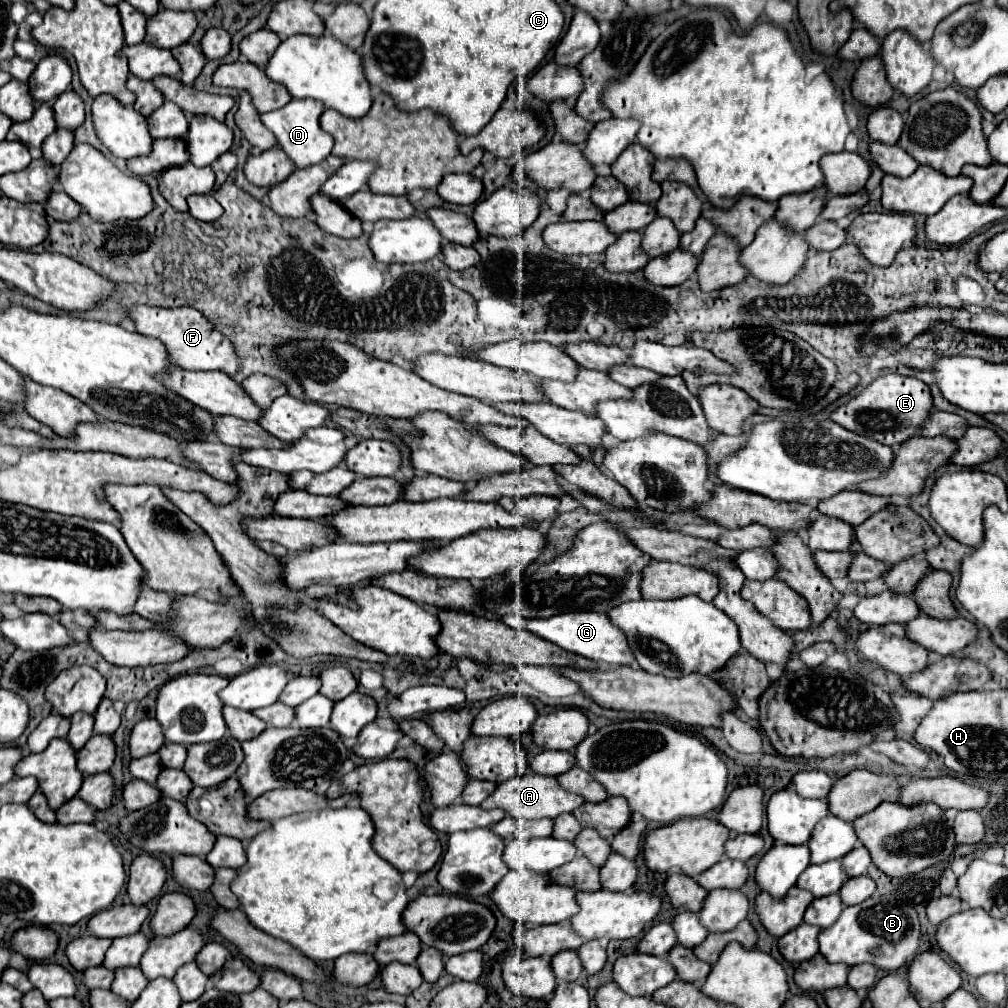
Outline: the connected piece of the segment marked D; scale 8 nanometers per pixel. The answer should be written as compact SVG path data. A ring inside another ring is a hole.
M292 99L282 109L260 115L260 121L274 133L274 137L278 141L278 147L290 157L290 161L296 169L316 165L332 153L334 139L326 131L322 131L322 127L318 125L318 119L320 119L322 111L324 111L324 105L314 101L314 99L298 99L298 101Z

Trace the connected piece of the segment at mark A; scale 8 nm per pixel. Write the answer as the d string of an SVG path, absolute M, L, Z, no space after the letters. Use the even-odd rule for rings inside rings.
M518 775L506 783L500 783L494 793L490 795L490 799L486 799L486 803L480 803L482 809L504 809L508 815L512 815L514 819L554 819L562 813L572 813L574 809L578 809L584 803L582 797L564 791L556 779L552 777L544 777L544 775Z

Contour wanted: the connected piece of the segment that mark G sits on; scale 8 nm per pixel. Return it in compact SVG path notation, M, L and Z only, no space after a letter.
M568 611L560 615L552 615L548 619L530 619L528 621L528 631L556 643L558 647L582 655L586 659L592 659L596 663L608 663L608 665L632 665L636 659L630 651L630 645L626 643L626 635L610 623L610 617L606 613L594 611Z

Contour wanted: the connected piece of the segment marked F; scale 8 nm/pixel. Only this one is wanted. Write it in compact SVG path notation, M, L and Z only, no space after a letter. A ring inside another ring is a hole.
M138 305L130 311L130 319L136 323L138 333L160 339L168 347L170 361L182 369L190 369L190 371L218 369L228 375L234 375L240 369L240 357L236 355L230 339L226 339L220 331L216 331L214 325L210 325L210 321L192 307L164 309L164 307Z

